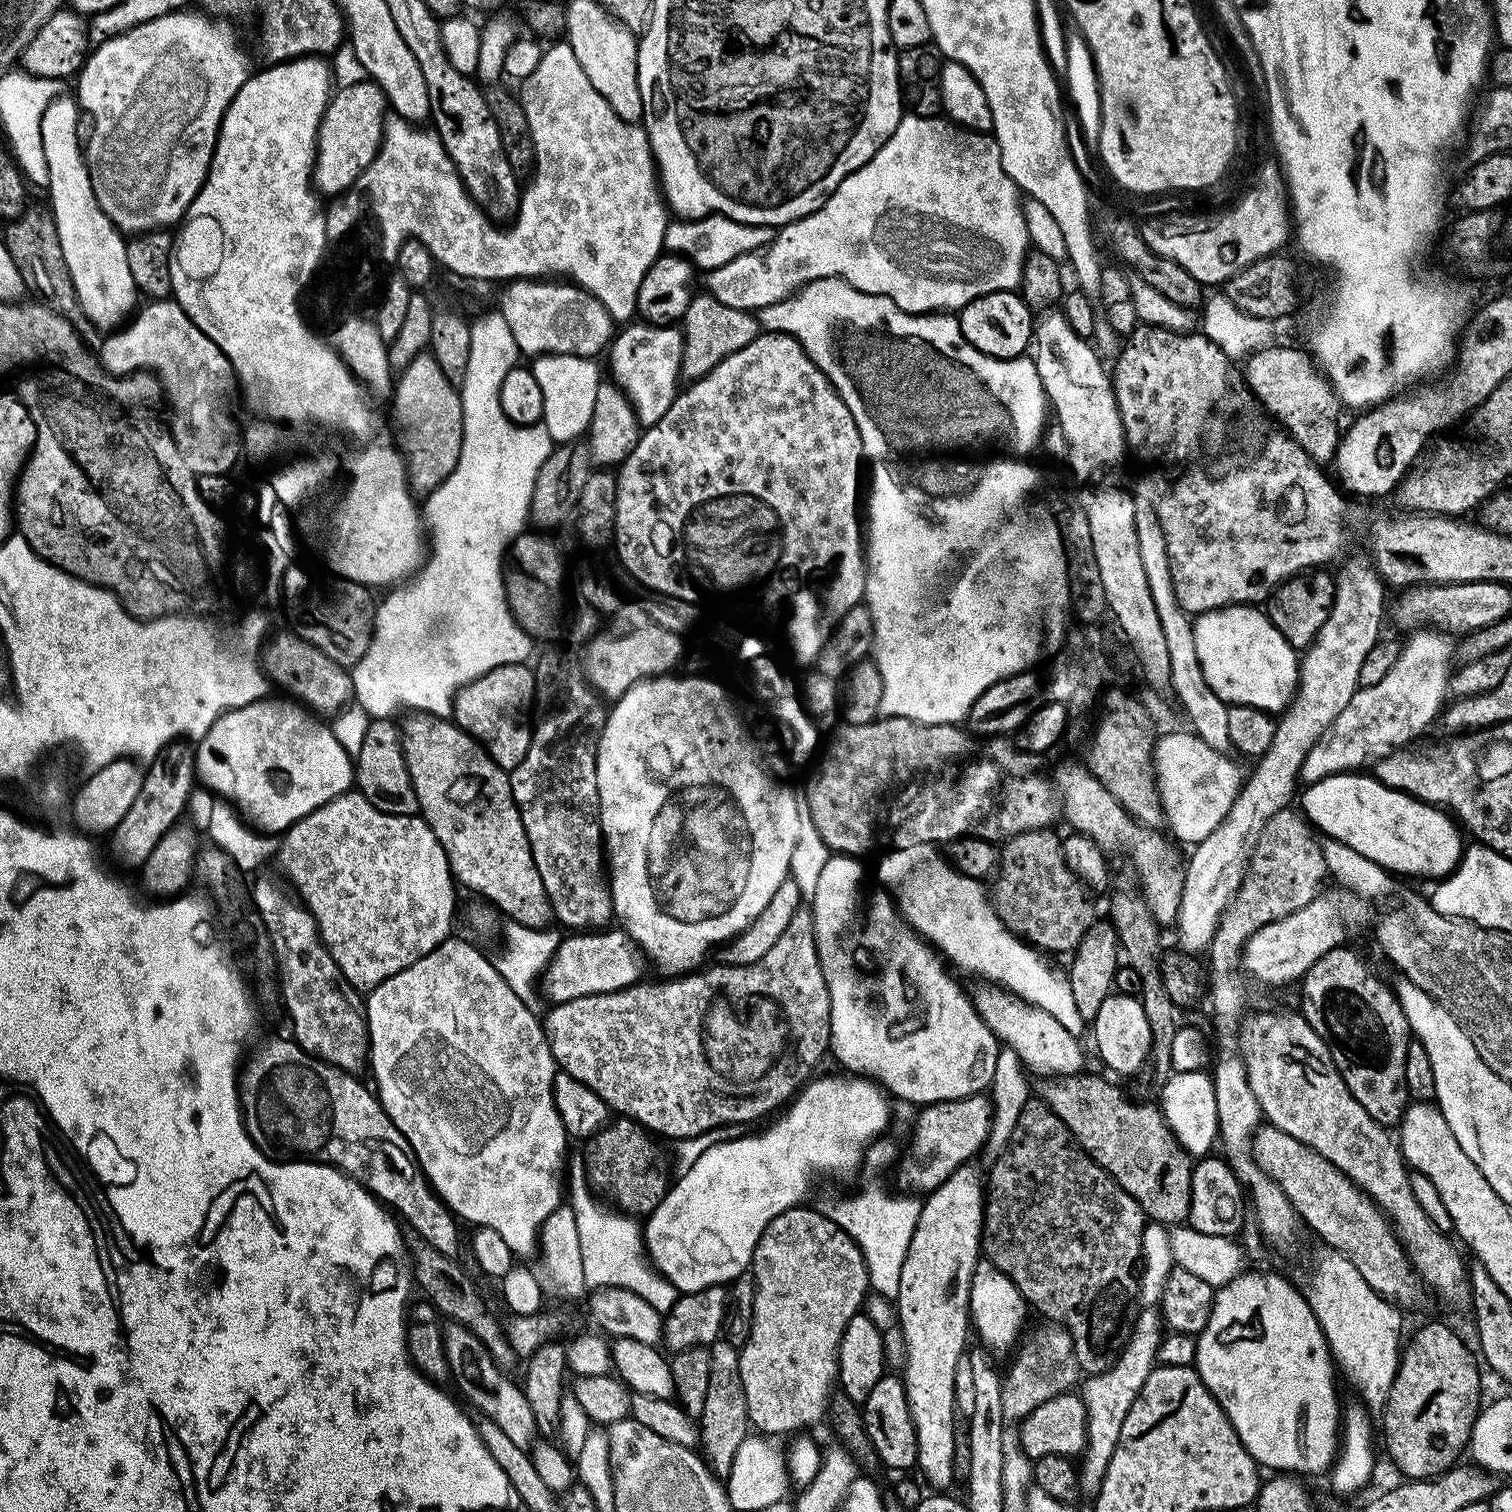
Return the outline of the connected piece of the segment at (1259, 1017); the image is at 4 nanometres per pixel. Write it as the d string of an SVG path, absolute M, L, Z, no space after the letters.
M1296 1010L1245 1015L1238 1025L1238 1047L1250 1090L1254 1090L1254 1098L1258 1098L1263 1119L1271 1127L1290 1134L1290 1138L1298 1138L1298 1142L1310 1146L1322 1158L1326 1158L1326 1162L1346 1174L1346 1178L1353 1180L1377 1204L1380 1211L1388 1217L1396 1239L1404 1245L1404 1253L1408 1256L1412 1269L1435 1295L1437 1292L1448 1304L1456 1304L1459 1300L1467 1301L1470 1289L1466 1279L1466 1260L1460 1257L1461 1249L1455 1243L1452 1245L1448 1241L1449 1237L1438 1231L1430 1218L1426 1218L1422 1206L1418 1206L1418 1201L1414 1199L1414 1190L1410 1186L1410 1169L1404 1162L1404 1155L1400 1153L1393 1133L1391 1136L1388 1133L1391 1131L1385 1125L1370 1118L1370 1114L1366 1114L1366 1110L1358 1106L1354 1094L1350 1094L1346 1082L1342 1082L1342 1074L1338 1074L1334 1066L1326 1042L1318 1038L1304 1015Z

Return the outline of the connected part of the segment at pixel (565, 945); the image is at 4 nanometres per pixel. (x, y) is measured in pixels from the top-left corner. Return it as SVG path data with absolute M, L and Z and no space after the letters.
M592 930L587 934L568 934L568 937L565 935L561 939L560 945L552 956L551 963L542 973L542 992L545 997L547 995L552 996L550 998L552 1004L561 1004L567 1000L582 998L583 996L617 992L623 988L629 988L630 985L637 983L643 977L640 975L644 972L645 961L642 959L642 953L636 947L636 943L630 939L627 932L623 930L612 931Z

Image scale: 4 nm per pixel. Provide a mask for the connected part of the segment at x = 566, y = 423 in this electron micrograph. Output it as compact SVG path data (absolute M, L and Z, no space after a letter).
M570 354L538 356L531 361L532 373L534 378L538 378L538 387L542 390L542 427L557 445L569 445L579 441L587 433L590 418L594 414L594 398L602 383L596 363L595 359L587 356Z

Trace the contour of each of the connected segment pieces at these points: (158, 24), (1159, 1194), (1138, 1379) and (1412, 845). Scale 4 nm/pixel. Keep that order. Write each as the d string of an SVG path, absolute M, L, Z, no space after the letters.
M200 10L188 11L169 12L167 16L159 16L145 24L134 26L130 31L123 32L121 36L112 36L109 40L99 41L93 52L91 49L90 55L85 59L84 66L80 69L78 79L75 81L75 83L77 82L76 92L74 91L75 99L78 101L83 115L87 119L88 116L92 119L92 133L86 136L83 149L84 165L88 167L90 182L94 186L94 198L98 202L98 206L102 206L102 214L106 214L110 218L110 222L114 222L114 226L125 234L168 230L183 221L184 213L188 211L190 202L194 202L198 190L208 177L208 167L212 165L212 155L216 149L216 139L220 133L220 123L224 112L250 75L248 56L236 45L236 32L228 25L231 23L217 22L213 17Z
M1058 1076L1039 1081L1039 1099L1066 1122L1066 1130L1142 1206L1149 1221L1180 1226L1190 1214L1190 1178L1193 1157L1174 1138L1164 1114L1155 1103L1139 1104L1104 1076Z
M1152 1306L1141 1309L1136 1325L1131 1325L1128 1344L1120 1351L1120 1357L1104 1372L1085 1379L1082 1399L1084 1409L1088 1412L1088 1444L1084 1447L1078 1471L1081 1493L1088 1498L1095 1498L1100 1493L1102 1478L1106 1478L1106 1466L1110 1466L1110 1458L1114 1458L1114 1446L1118 1446L1118 1434L1122 1434L1122 1422L1126 1422L1126 1414L1130 1414L1134 1398L1138 1398L1146 1378L1158 1364L1162 1339L1161 1313Z
M1337 774L1303 789L1308 805L1302 812L1313 829L1324 831L1325 837L1350 846L1350 850L1358 850L1389 873L1451 876L1466 849L1466 840L1460 837L1461 825L1435 804L1387 788L1372 774L1360 775L1364 774Z

